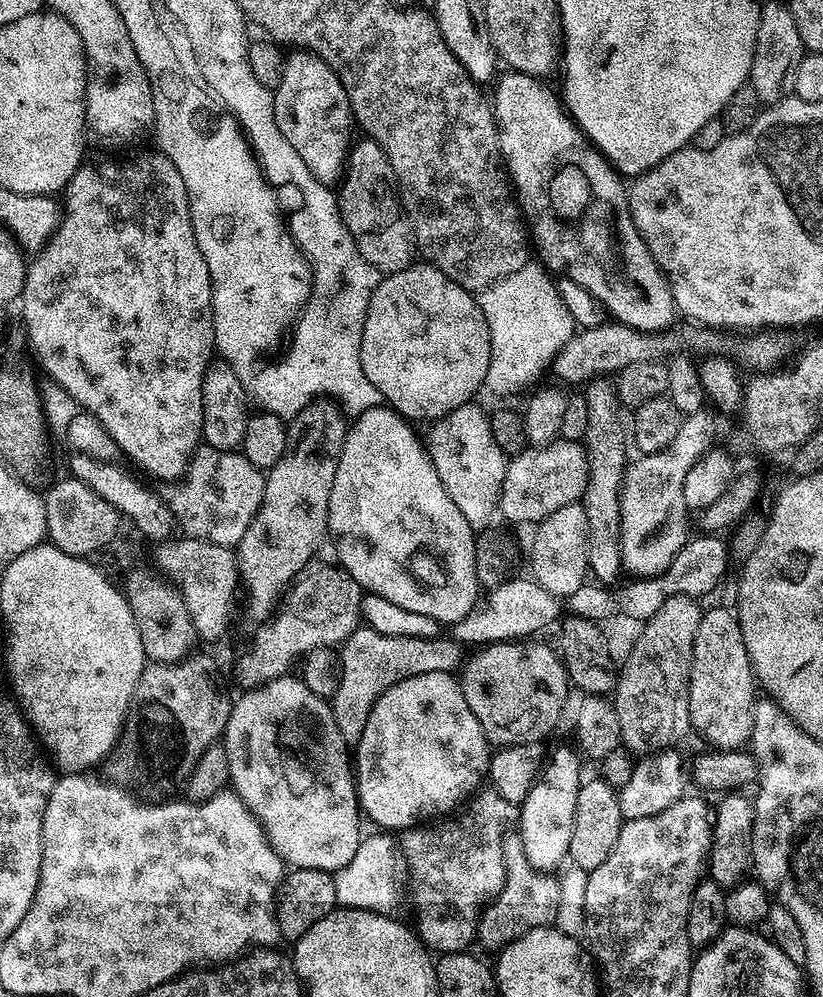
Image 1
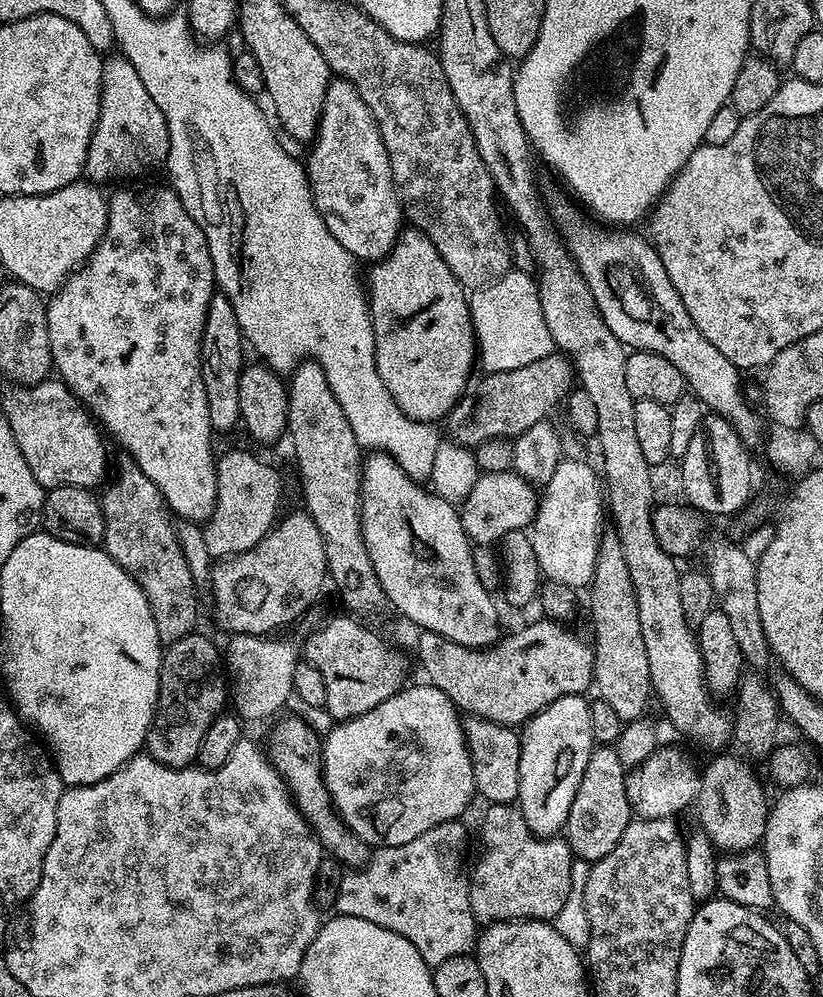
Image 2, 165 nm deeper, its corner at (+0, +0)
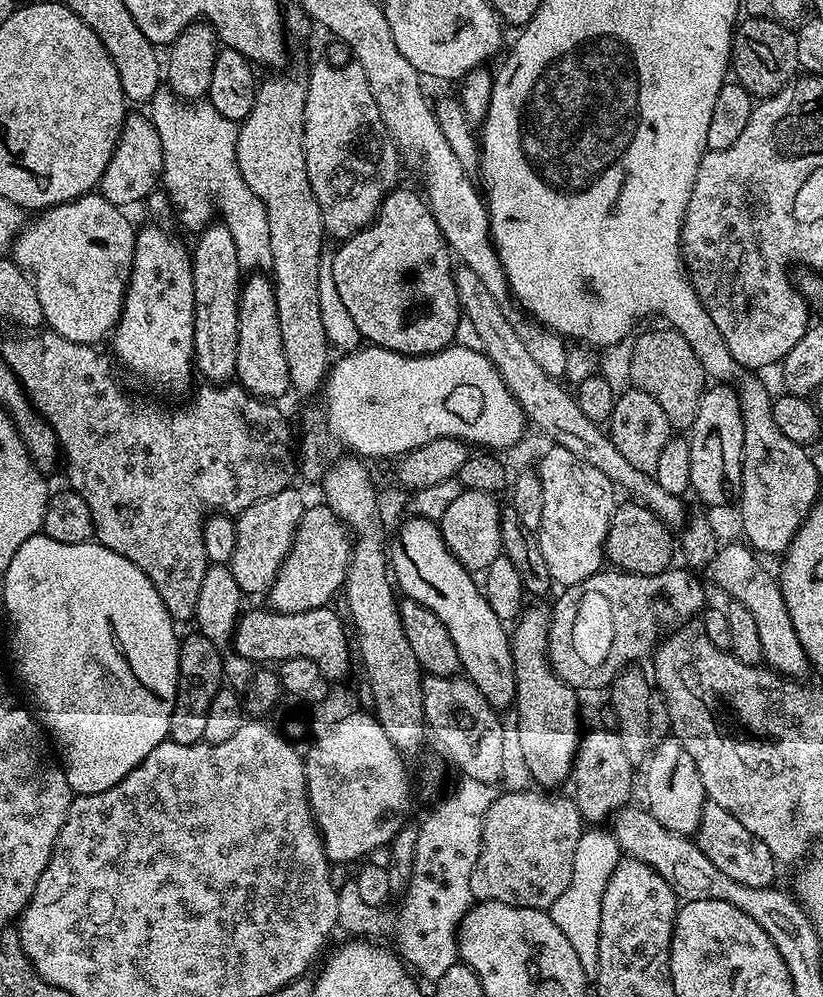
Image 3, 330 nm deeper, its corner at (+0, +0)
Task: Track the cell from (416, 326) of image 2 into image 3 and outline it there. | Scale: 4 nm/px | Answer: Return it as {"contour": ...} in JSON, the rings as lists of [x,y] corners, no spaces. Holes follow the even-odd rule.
{"contour":[[[403,186],[393,188],[381,202],[375,220],[343,241],[330,259],[338,298],[342,298],[342,306],[346,306],[350,318],[354,318],[354,326],[358,326],[361,337],[369,345],[407,356],[429,356],[455,341],[462,309],[452,277],[453,253],[444,241],[442,230],[438,230],[438,222],[434,222],[427,199],[416,192]]]}

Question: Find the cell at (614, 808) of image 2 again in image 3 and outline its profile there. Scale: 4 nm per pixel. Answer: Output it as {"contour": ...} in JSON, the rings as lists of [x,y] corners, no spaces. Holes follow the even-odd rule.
{"contour":[[[597,727],[595,731],[585,731],[581,735],[580,748],[576,751],[576,760],[572,763],[570,785],[572,784],[576,791],[574,799],[581,820],[592,826],[600,826],[631,801],[628,799],[632,796],[634,765],[626,755],[626,749],[622,747],[619,732],[601,727]]]}

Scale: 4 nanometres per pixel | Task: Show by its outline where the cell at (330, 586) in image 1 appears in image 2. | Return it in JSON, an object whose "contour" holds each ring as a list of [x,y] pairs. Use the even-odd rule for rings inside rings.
{"contour":[[[235,633],[224,650],[226,678],[229,685],[229,701],[235,715],[243,721],[262,720],[278,711],[293,695],[294,670],[299,653],[288,642],[261,636]]]}

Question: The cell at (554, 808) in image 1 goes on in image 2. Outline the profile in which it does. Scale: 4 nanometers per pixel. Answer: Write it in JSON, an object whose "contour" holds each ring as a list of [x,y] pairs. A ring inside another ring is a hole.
{"contour":[[[583,695],[558,698],[523,725],[518,762],[518,807],[522,818],[526,818],[526,826],[530,826],[536,836],[560,836],[565,831],[574,794],[578,794],[578,782],[582,782],[586,762],[590,762],[594,741],[590,730],[590,703],[584,699]]]}

